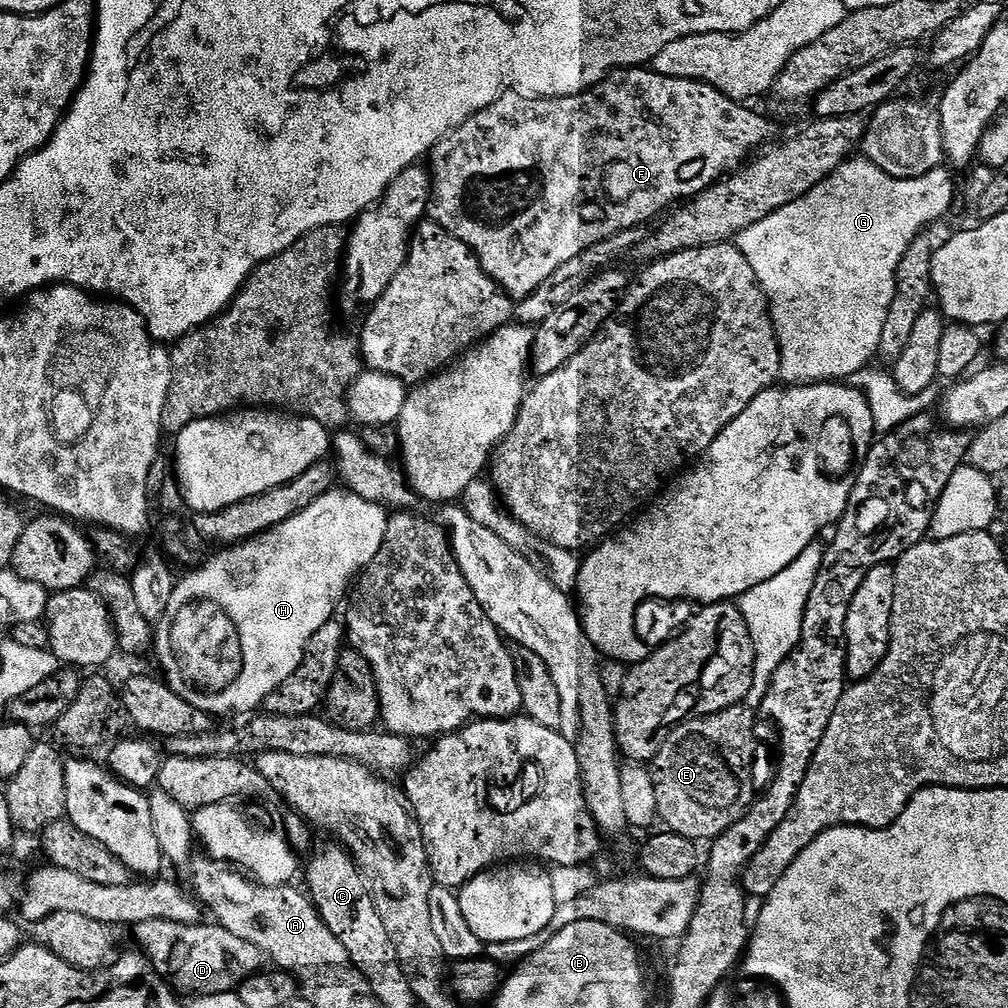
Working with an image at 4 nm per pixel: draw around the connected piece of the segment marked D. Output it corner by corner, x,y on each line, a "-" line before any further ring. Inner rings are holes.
150,918
150,922
135,925
134,932
135,947
152,963
156,973
177,993
188,998
236,992
249,976
257,975
266,964
265,954
258,946
250,946
215,922
187,924

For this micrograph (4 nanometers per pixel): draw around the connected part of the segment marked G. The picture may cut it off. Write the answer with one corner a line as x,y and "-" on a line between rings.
863,158
849,159
842,165
837,172
833,172
828,179
823,180
813,192
808,192
798,202
794,202
790,206
786,206
782,210
778,210
774,214
770,214
770,218
762,218
762,222
758,222
754,226
750,226
746,231
741,232
738,237
738,247
742,250
742,254
746,258
746,262
750,262
750,266
754,266
754,274
758,278
760,288
764,291
764,295
768,297
768,306
772,314
772,324
776,328
776,337
780,343
780,380
785,385
795,386
798,384
819,384
821,382
844,382
851,378
854,374
858,374
858,370
869,367
877,359
876,351
878,350
878,338
882,338
882,325
886,323
886,314
890,314
890,306
894,302
894,294
896,293
896,271
898,270
898,262
902,262
902,254
906,254
906,250
910,246
910,242
914,242
914,238
919,232
923,232
929,227
930,222
940,222
945,219
944,215
952,208
952,176
953,173
947,167
941,166
930,170
930,174
922,174
913,180
899,180
890,174
886,174
878,166
874,166
872,161

